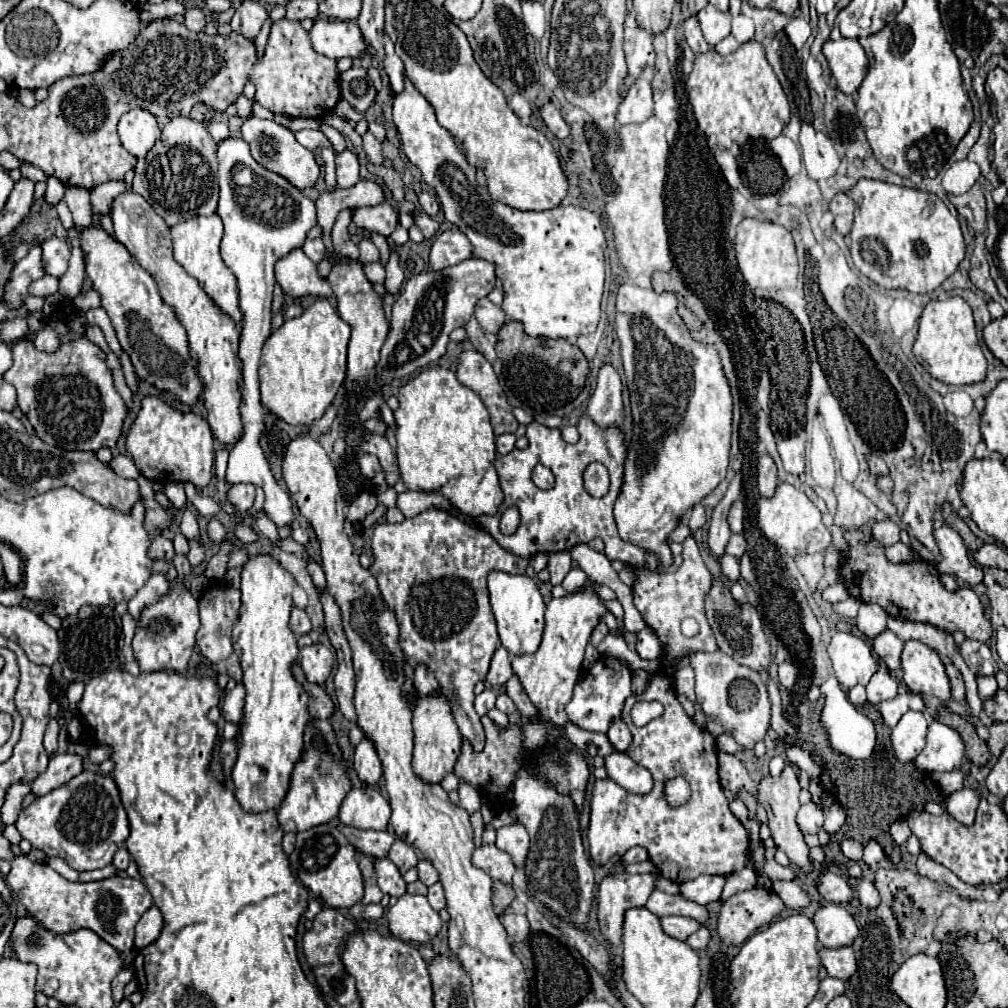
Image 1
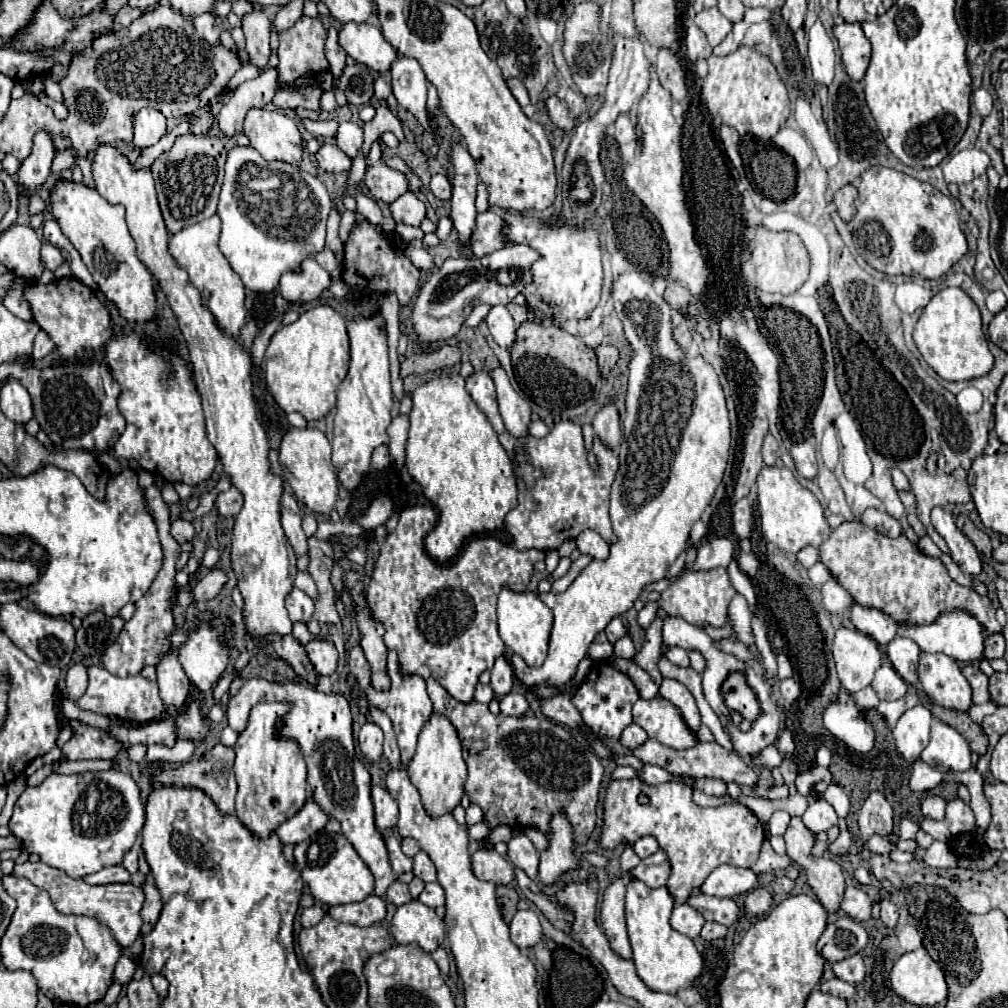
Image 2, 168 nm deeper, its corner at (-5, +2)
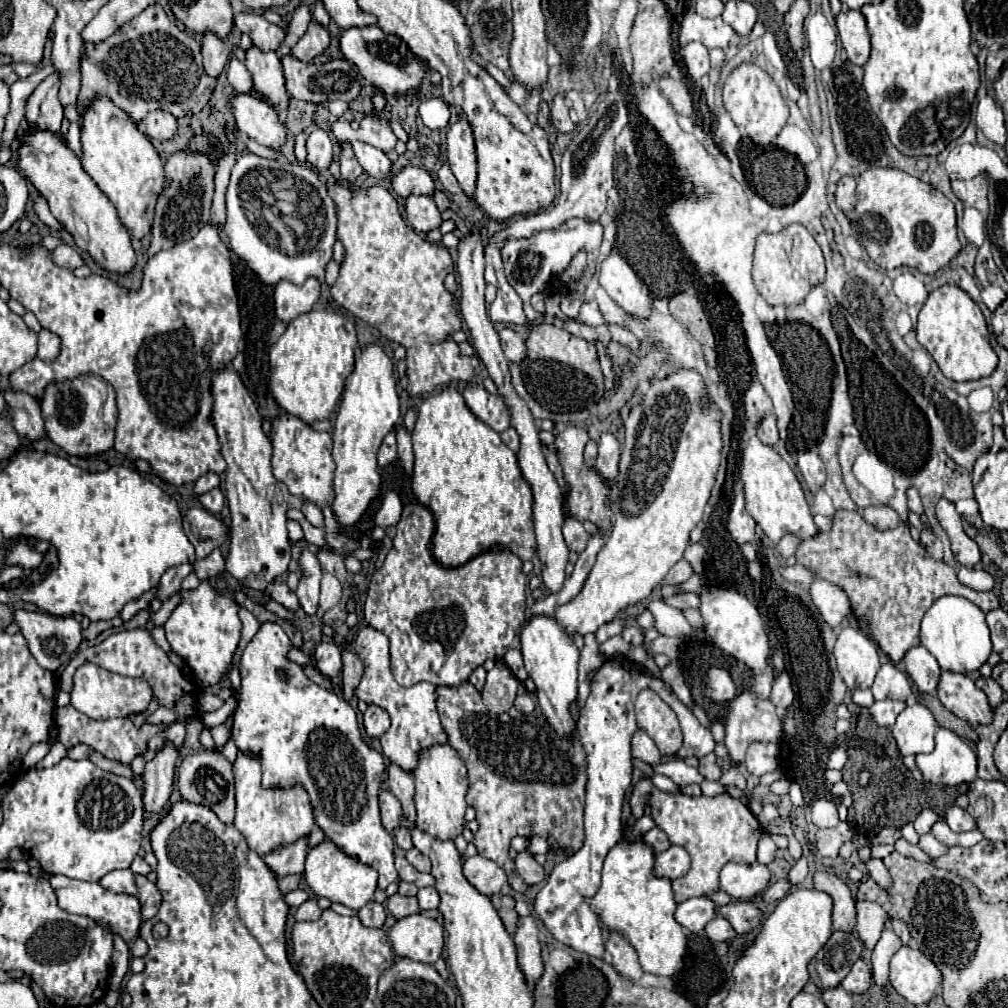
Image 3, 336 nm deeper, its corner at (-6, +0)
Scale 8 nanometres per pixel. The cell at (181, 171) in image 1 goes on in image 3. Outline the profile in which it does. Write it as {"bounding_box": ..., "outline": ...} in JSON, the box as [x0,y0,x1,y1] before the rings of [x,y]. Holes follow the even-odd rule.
{"bounding_box":[147,152,215,256],"outline":[[[175,152],[167,158],[165,162],[167,180],[155,206],[155,220],[151,226],[151,246],[147,250],[149,256],[155,256],[161,250],[169,250],[175,244],[193,238],[199,232],[199,228],[209,222],[213,176],[215,176],[215,164],[203,154]]]}

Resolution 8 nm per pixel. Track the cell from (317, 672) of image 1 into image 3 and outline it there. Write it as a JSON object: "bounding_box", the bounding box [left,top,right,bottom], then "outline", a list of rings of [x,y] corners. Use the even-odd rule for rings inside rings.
{"bounding_box":[315,640,341,678],"outline":[[[323,640],[315,650],[315,668],[329,678],[341,672],[341,650],[333,640]]]}

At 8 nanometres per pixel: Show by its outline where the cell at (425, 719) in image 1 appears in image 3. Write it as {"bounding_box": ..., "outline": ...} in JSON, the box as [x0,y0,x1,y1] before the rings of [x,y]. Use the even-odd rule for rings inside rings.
{"bounding_box":[413,746,467,840],"outline":[[[433,746],[423,750],[419,758],[419,766],[413,770],[415,778],[415,806],[417,806],[417,828],[431,834],[437,840],[455,840],[465,826],[465,810],[467,810],[467,768],[455,750],[445,746]]]}

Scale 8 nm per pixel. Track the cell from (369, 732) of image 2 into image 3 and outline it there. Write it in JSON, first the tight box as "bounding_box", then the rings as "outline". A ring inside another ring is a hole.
{"bounding_box":[363,704,389,738],"outline":[[[369,704],[363,716],[365,716],[365,720],[363,720],[365,730],[367,730],[367,734],[369,734],[371,738],[373,738],[373,736],[379,738],[379,736],[389,728],[389,714],[387,714],[387,710],[383,710],[381,706]]]}

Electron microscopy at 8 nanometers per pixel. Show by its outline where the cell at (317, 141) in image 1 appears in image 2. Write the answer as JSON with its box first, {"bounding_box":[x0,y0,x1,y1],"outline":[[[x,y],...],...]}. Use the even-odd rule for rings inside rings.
{"bounding_box":[334,122,362,158],"outline":[[[342,122],[336,130],[334,142],[342,152],[346,152],[350,158],[354,158],[362,146],[362,128],[354,122]]]}

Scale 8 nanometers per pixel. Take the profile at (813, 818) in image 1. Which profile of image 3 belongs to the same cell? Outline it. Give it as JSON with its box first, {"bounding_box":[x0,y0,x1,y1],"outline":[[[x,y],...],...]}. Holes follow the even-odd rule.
{"bounding_box":[811,798,839,828],"outline":[[[821,798],[811,806],[813,812],[813,822],[817,828],[833,828],[839,824],[839,816],[837,816],[837,804],[833,800]]]}

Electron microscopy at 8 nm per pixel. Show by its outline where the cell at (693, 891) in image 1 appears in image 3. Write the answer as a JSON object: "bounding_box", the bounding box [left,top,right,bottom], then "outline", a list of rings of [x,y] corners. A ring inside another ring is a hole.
{"bounding_box":[721,862,771,898],"outline":[[[729,862],[721,870],[721,890],[733,898],[753,898],[763,892],[771,880],[771,872],[765,864],[735,864]]]}

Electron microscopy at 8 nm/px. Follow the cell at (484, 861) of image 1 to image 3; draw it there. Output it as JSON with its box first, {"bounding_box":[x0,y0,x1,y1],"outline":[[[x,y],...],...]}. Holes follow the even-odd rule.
{"bounding_box":[463,856,507,896],"outline":[[[483,856],[465,858],[463,876],[469,880],[471,886],[475,886],[485,896],[497,894],[501,890],[501,886],[507,882],[505,872],[493,860],[487,860]]]}

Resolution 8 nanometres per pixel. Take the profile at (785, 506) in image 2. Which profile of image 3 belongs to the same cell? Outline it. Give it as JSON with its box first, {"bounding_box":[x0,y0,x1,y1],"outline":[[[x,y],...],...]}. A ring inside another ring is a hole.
{"bounding_box":[741,436,819,542],"outline":[[[751,436],[741,452],[741,482],[745,488],[745,508],[761,526],[761,530],[773,540],[779,542],[785,534],[799,534],[801,540],[815,536],[819,530],[813,524],[813,514],[801,490],[801,484],[791,470],[791,466],[781,458],[781,454],[763,444],[757,436]]]}

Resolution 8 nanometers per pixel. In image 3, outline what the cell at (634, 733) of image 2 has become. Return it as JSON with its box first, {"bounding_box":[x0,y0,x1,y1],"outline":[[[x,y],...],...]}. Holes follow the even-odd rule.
{"bounding_box":[631,730,661,766],"outline":[[[637,730],[635,732],[633,742],[631,742],[631,748],[633,748],[633,756],[637,760],[643,760],[643,762],[647,762],[651,766],[659,764],[659,760],[661,760],[661,754],[659,754],[655,742],[643,730]]]}

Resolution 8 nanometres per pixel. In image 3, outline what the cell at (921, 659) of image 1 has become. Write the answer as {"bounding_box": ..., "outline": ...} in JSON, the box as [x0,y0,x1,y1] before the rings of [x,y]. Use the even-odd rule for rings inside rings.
{"bounding_box":[937,672,993,724],"outline":[[[943,672],[937,688],[937,698],[961,720],[969,724],[991,724],[993,710],[983,690],[967,674]]]}

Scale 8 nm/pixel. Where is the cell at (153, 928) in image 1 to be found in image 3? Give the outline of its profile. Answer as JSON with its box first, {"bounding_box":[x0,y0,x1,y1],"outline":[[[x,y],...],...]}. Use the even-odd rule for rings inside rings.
{"bounding_box":[135,874,161,920],"outline":[[[135,874],[135,884],[137,884],[137,898],[141,902],[141,916],[143,920],[149,920],[157,914],[159,910],[159,904],[161,904],[161,894],[157,890],[157,886],[153,882],[149,882],[145,876],[139,876]]]}

